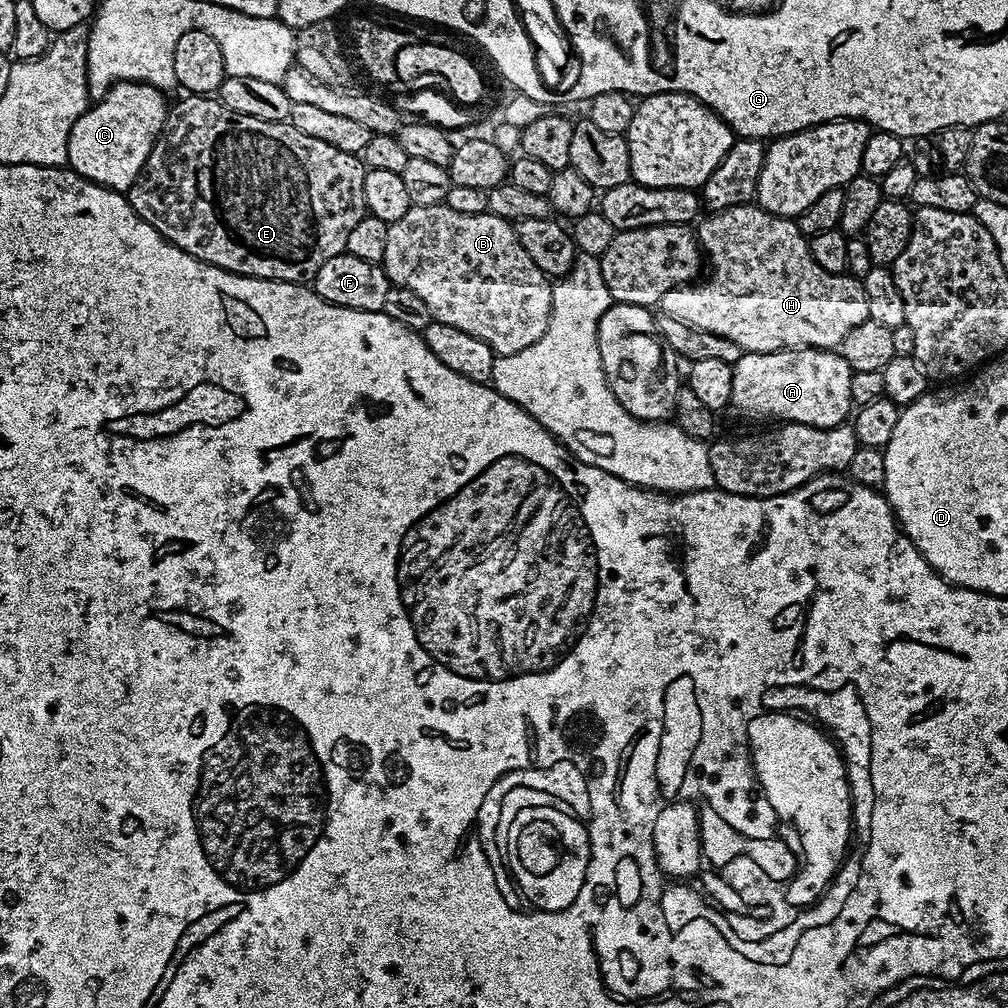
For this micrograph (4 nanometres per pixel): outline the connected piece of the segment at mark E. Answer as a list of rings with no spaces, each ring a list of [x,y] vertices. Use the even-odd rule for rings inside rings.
[[[188,94],[183,98],[185,100],[180,100],[177,104],[173,103],[171,105],[168,121],[165,122],[164,128],[156,140],[156,145],[150,150],[150,158],[146,158],[146,166],[141,170],[140,176],[134,182],[134,186],[128,189],[126,193],[130,206],[142,219],[150,222],[150,226],[154,226],[154,230],[158,230],[158,234],[162,234],[164,240],[169,240],[174,246],[178,246],[178,250],[182,250],[186,254],[190,254],[210,266],[221,268],[227,272],[233,272],[236,276],[249,276],[250,278],[258,278],[259,280],[281,280],[282,282],[290,282],[291,284],[304,284],[311,281],[312,277],[318,274],[318,266],[322,266],[322,262],[326,262],[330,258],[337,256],[339,252],[345,251],[346,238],[350,238],[350,230],[354,230],[354,226],[358,226],[358,222],[366,215],[366,209],[364,207],[364,174],[366,169],[363,159],[355,152],[338,150],[338,146],[330,146],[330,142],[322,142],[318,138],[310,138],[310,134],[302,134],[302,130],[295,128],[291,122],[263,120],[262,118],[247,116],[246,114],[238,114],[226,107],[219,99],[213,98],[208,94]]]

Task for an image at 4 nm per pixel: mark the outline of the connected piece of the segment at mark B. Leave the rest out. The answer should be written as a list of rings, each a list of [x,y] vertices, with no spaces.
[[[447,202],[434,206],[414,204],[402,218],[388,226],[382,267],[395,287],[414,290],[414,294],[426,302],[433,320],[446,322],[446,326],[454,326],[465,334],[474,334],[474,338],[482,338],[497,356],[518,354],[518,350],[534,346],[534,342],[546,334],[552,313],[549,277],[538,270],[530,254],[522,250],[515,227],[493,212],[458,214],[458,210],[450,210]]]

